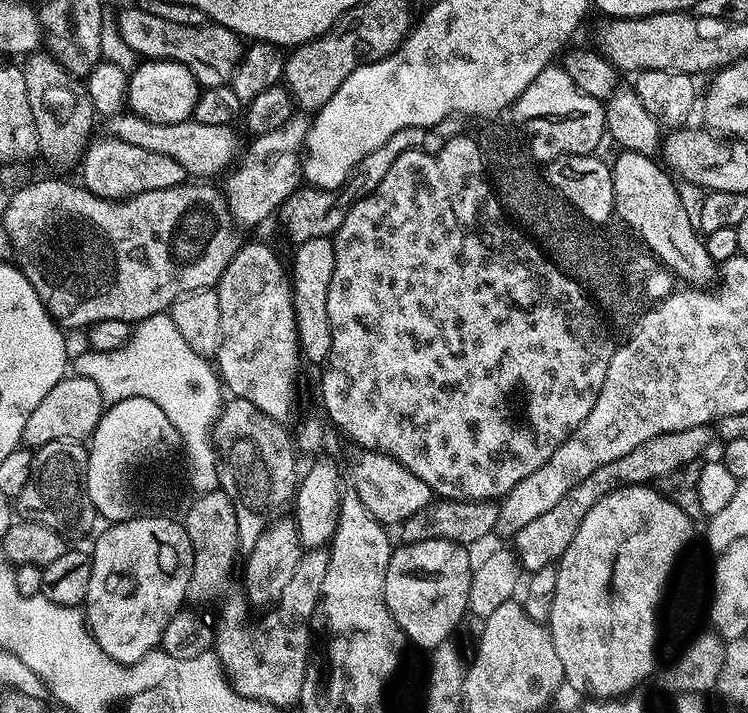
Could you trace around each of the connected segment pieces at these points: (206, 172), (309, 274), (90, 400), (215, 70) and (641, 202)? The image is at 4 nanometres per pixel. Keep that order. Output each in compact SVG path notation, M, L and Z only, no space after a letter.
M125 110L119 115L111 117L110 124L112 124L111 135L115 139L130 142L130 146L139 146L141 150L151 150L153 154L166 154L166 158L174 158L174 162L178 162L178 166L182 166L184 173L192 178L216 178L212 176L218 175L219 172L227 173L237 163L242 152L242 144L240 148L240 140L236 137L237 129L230 124L202 126L202 122L194 119L183 120L177 124L163 124L162 122L150 122L131 110Z
M327 236L310 238L310 242L295 245L296 253L290 260L292 281L292 305L296 319L296 333L300 354L316 366L323 365L330 354L330 314L326 314L326 298L330 294L330 278L334 278L334 246Z
M65 375L63 380L56 383L54 390L50 390L50 394L46 394L46 398L42 398L42 402L38 402L37 408L30 413L30 419L22 429L23 447L35 450L46 446L46 442L83 441L91 437L105 407L104 395L98 390L98 386L94 386L94 382L90 382L85 376Z
M132 6L124 13L121 11L118 17L121 36L131 50L136 52L137 57L144 60L173 60L185 64L201 89L229 83L244 54L245 45L241 37L221 24L205 22L198 26L182 26L182 22L169 22L167 18L146 14L146 10L139 6Z
M621 151L619 155L616 164L614 160L611 165L616 199L615 215L621 216L633 233L640 232L636 234L644 246L673 277L680 279L681 276L688 283L685 285L695 286L700 290L707 289L711 285L708 283L715 276L717 279L718 265L710 258L710 254L706 254L706 246L694 223L693 213L692 216L688 213L688 208L676 189L677 181L659 163L656 165L652 156L625 151Z

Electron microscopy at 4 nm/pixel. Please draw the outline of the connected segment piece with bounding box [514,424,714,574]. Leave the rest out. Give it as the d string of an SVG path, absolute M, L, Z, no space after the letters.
M709 425L690 426L690 430L658 434L658 438L650 438L650 442L642 442L642 446L634 446L634 450L630 450L630 454L622 454L622 458L614 458L614 462L606 462L606 466L598 466L598 470L594 470L594 474L590 474L590 478L582 478L582 482L578 482L578 486L574 486L574 490L568 491L556 505L550 506L550 510L546 510L546 514L534 518L534 522L530 522L516 533L514 550L523 567L532 574L537 573L540 568L553 567L564 557L570 542L574 542L574 534L578 534L578 526L582 526L582 518L586 518L586 514L590 514L590 510L594 510L594 506L598 506L598 502L602 502L602 498L606 498L606 494L619 488L627 488L630 484L651 485L653 482L660 481L666 474L670 474L670 470L678 470L687 464L697 463L701 459L699 456L707 450L711 440L714 440L714 432Z

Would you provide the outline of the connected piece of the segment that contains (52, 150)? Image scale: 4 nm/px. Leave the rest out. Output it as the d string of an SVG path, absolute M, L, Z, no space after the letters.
M37 50L31 53L31 55L23 61L22 67L24 69L24 77L26 78L26 94L30 98L30 111L34 113L34 130L38 134L38 146L40 147L40 151L38 153L39 159L42 158L49 164L50 167L57 168L57 170L60 171L57 173L60 174L68 174L68 171L70 171L71 168L79 169L84 159L84 154L88 150L88 145L94 136L94 133L92 133L92 127L94 127L96 121L98 121L98 115L92 105L85 81L70 75L69 72L67 72L65 68L63 68L63 66L54 59L54 57L48 55L48 53L43 50Z

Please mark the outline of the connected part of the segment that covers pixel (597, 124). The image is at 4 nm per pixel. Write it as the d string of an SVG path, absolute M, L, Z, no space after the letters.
M560 66L544 68L542 74L538 74L538 78L534 78L534 82L526 86L526 90L522 90L510 109L510 115L513 122L524 131L527 151L537 162L547 162L559 156L586 156L595 153L600 139L605 139L606 136L604 104L590 94L582 94L582 90L578 90L578 86L570 82L570 74L566 74Z

